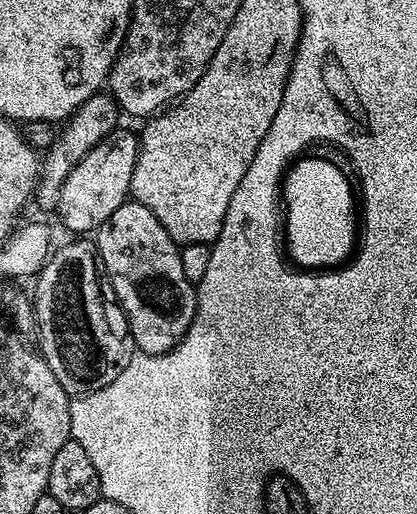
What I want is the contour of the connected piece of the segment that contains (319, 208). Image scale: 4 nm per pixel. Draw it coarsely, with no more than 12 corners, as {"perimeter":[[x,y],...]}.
{"perimeter":[[306,154],[281,180],[284,248],[304,270],[343,265],[356,196],[332,161]]}

